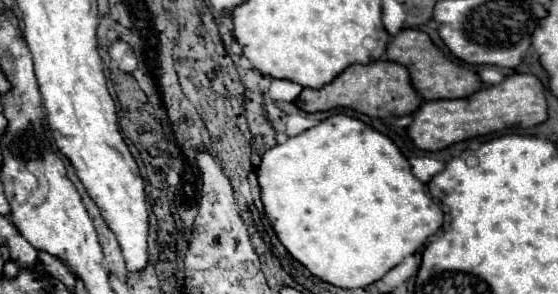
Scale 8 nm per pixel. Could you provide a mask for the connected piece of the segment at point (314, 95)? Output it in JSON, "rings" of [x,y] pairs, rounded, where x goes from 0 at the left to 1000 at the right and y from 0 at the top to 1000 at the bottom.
{"rings":[[[676,204],[665,218],[629,218],[618,231],[593,286],[582,286],[572,306],[543,299],[536,333],[529,340],[529,361],[543,381],[565,388],[565,381],[586,381],[597,367],[625,367],[636,381],[647,381],[654,395],[690,401],[690,395],[726,395],[737,388],[744,367],[751,367],[754,333],[740,306],[733,279],[733,245],[726,224],[697,211],[697,204]]]}

